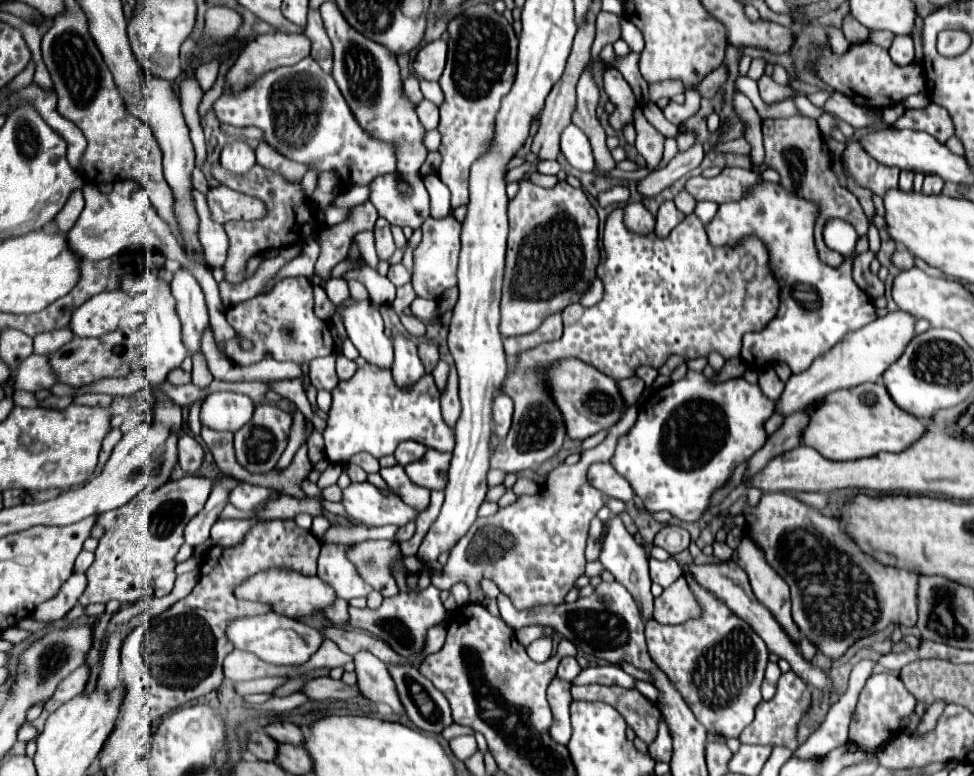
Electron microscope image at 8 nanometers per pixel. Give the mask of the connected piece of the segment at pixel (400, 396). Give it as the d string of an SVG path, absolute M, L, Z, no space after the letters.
M368 364L358 368L350 380L340 380L340 384L332 390L332 406L324 430L324 442L326 442L324 450L330 462L346 464L358 452L368 452L376 458L382 458L386 454L394 454L396 446L404 440L414 440L440 452L454 450L454 430L442 420L440 392L432 376L426 374L426 378L420 378L420 382L416 382L416 386L412 386L412 390L408 392L396 390L396 384L392 382L392 374L388 370L376 370L376 366Z

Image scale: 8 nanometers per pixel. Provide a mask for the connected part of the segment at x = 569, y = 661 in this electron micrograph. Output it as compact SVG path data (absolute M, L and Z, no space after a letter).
M566 656L566 658L562 658L562 660L560 660L558 676L560 676L562 680L572 682L572 678L574 678L574 676L578 676L578 672L580 672L580 666L578 666L578 662L576 662L576 658L574 658L574 656Z

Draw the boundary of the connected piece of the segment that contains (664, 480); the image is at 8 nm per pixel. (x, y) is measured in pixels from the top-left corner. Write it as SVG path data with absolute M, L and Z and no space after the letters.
M692 372L668 386L656 388L648 394L638 410L636 424L626 436L620 436L612 466L624 476L642 500L648 512L670 512L684 522L696 522L710 508L712 494L722 490L730 480L736 466L744 464L756 450L760 450L768 438L764 422L772 416L774 404L764 396L758 384L744 378L728 380L724 384L710 384L702 372Z

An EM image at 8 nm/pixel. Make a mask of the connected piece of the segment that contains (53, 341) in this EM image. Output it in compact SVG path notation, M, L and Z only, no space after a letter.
M58 328L52 332L42 332L42 334L34 336L34 352L48 356L52 350L58 350L66 342L70 342L72 336L74 334L70 328Z

